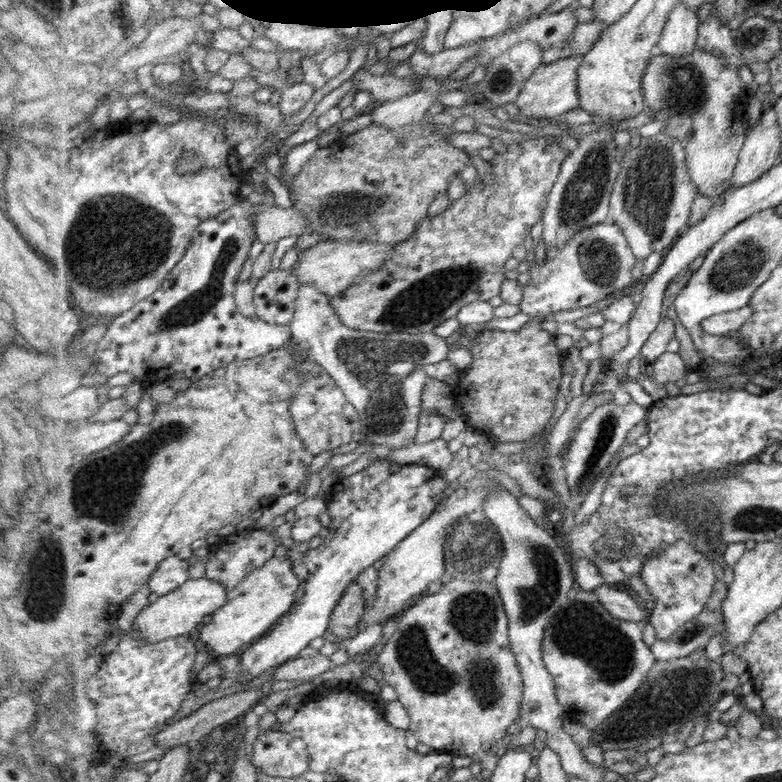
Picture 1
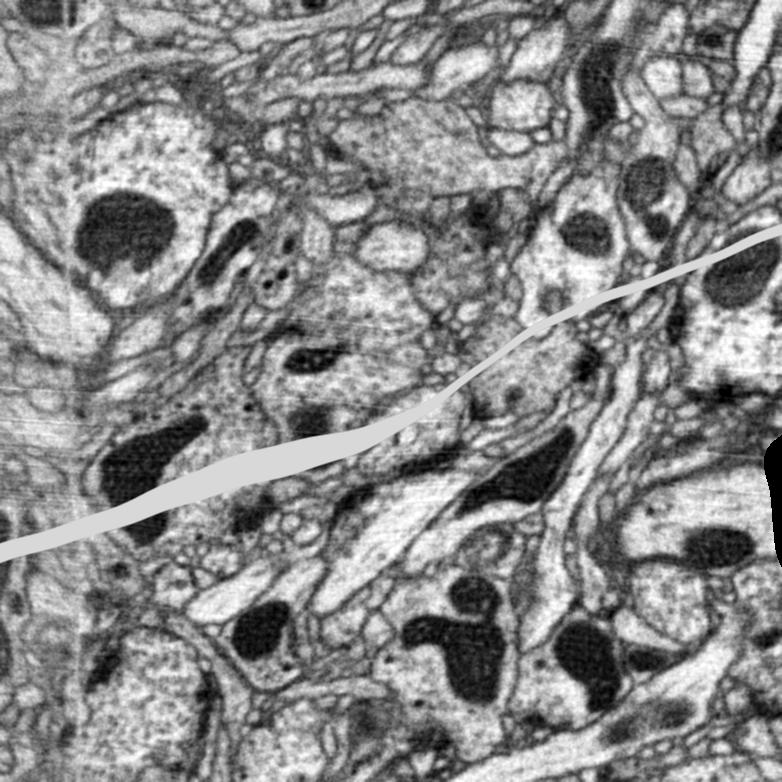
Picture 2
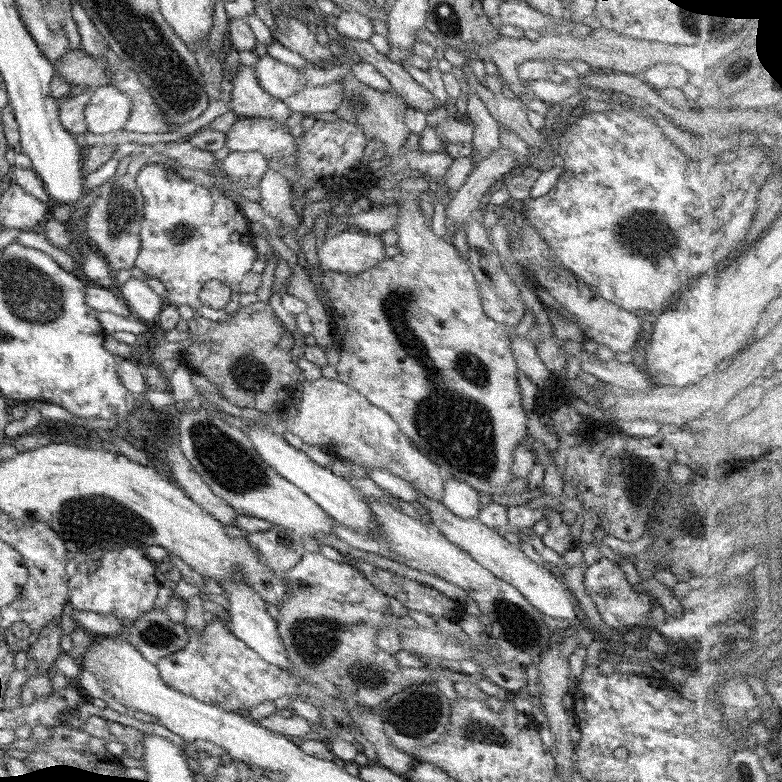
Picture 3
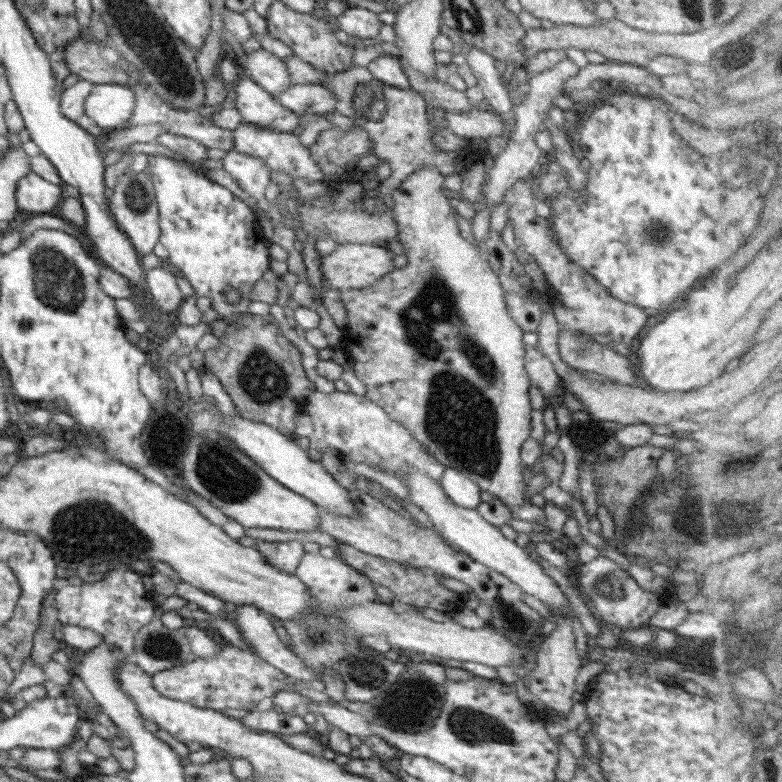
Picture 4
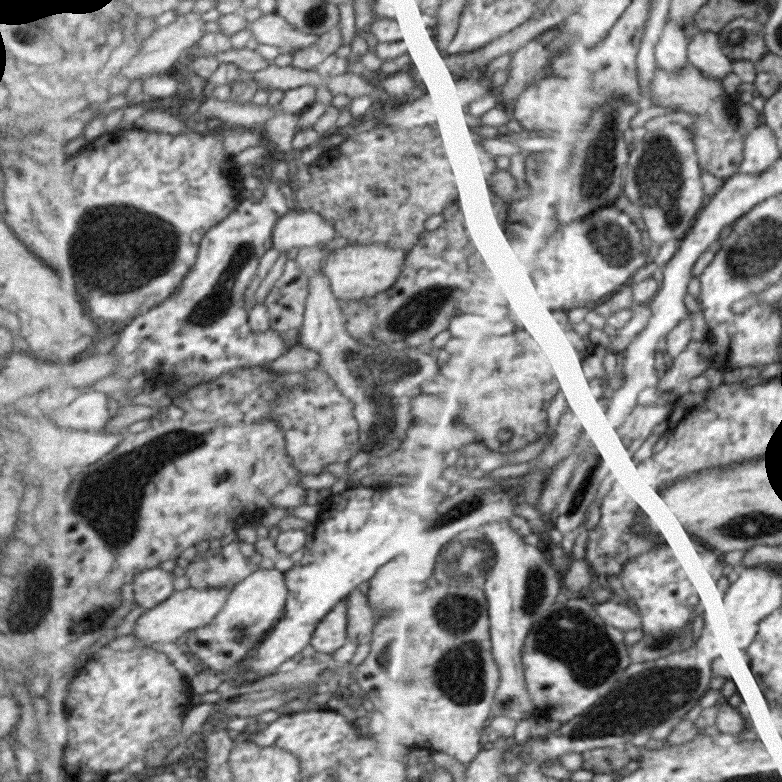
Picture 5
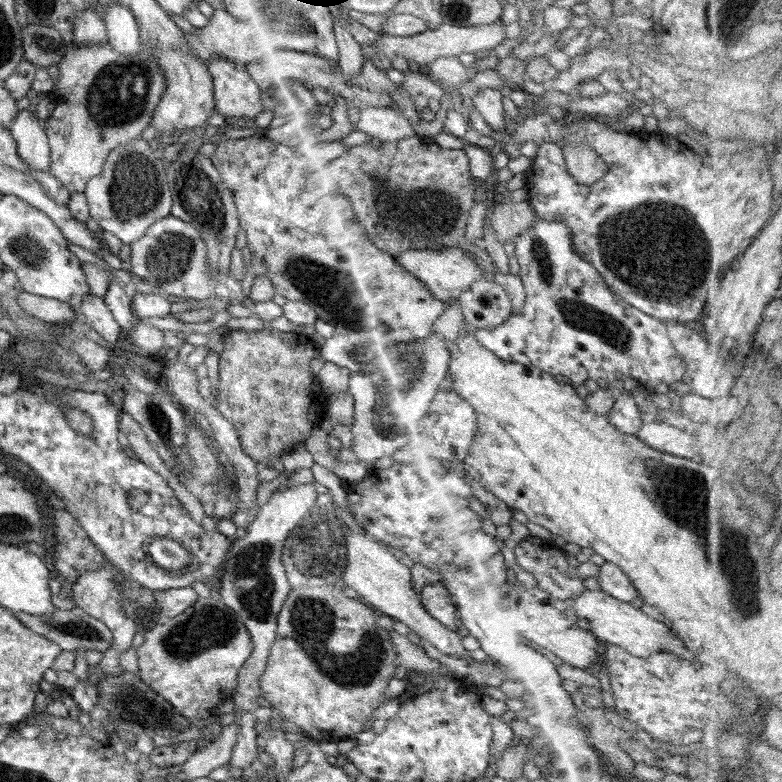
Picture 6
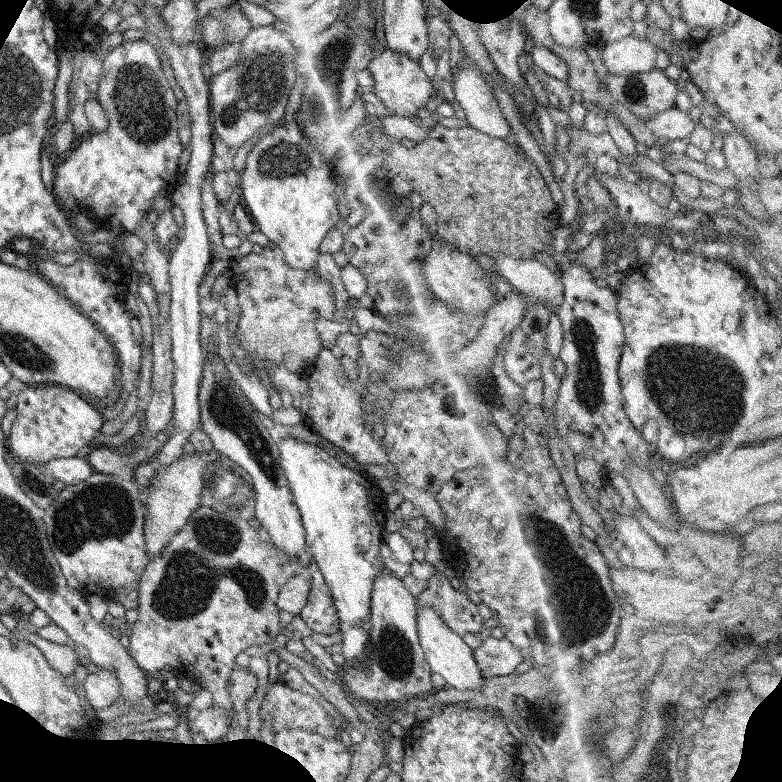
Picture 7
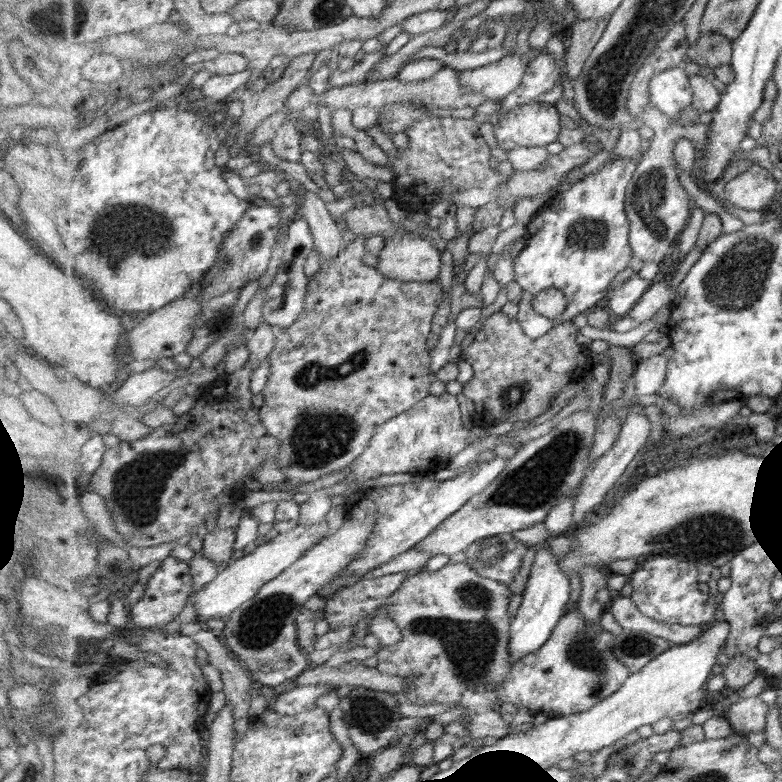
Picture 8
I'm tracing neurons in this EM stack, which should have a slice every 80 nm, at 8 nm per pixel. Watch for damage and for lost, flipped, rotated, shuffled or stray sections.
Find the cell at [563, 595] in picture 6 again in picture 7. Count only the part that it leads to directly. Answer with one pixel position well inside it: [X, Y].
[457, 612]

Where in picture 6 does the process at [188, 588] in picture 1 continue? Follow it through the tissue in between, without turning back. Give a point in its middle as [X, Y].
[612, 623]

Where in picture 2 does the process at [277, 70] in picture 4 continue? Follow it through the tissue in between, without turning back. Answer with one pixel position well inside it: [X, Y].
[455, 69]

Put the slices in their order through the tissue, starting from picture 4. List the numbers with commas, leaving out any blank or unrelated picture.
4, 3, 8, 2, 7, 5, 1, 6

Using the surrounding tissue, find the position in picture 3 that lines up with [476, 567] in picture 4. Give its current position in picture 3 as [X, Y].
[479, 573]

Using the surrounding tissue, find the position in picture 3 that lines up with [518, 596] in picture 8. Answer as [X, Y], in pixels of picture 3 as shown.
[262, 588]

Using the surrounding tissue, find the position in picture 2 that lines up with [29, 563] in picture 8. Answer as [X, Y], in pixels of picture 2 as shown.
[39, 564]

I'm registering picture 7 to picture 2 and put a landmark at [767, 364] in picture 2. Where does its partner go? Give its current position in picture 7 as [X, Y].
[74, 180]

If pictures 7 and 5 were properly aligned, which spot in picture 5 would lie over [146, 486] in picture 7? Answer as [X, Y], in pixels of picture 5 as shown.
[546, 595]

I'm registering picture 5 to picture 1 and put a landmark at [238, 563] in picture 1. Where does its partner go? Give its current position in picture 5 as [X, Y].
[223, 577]

